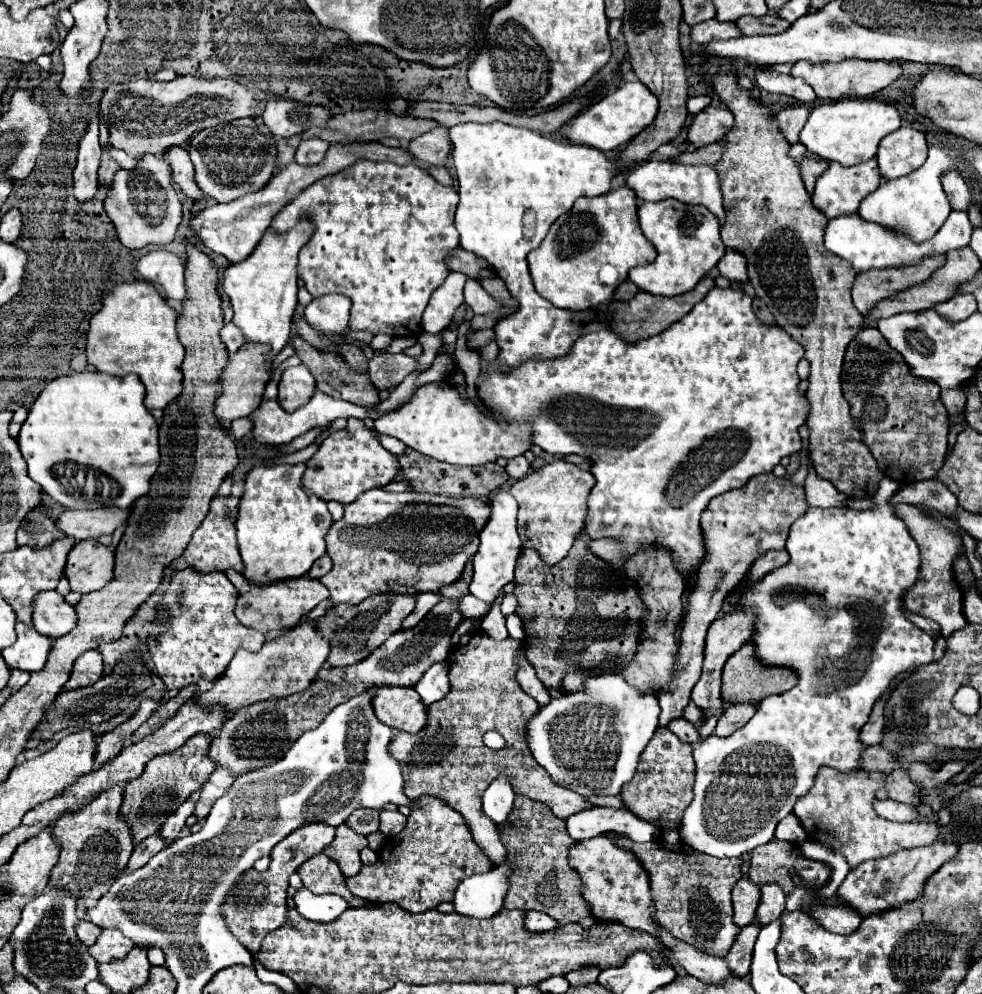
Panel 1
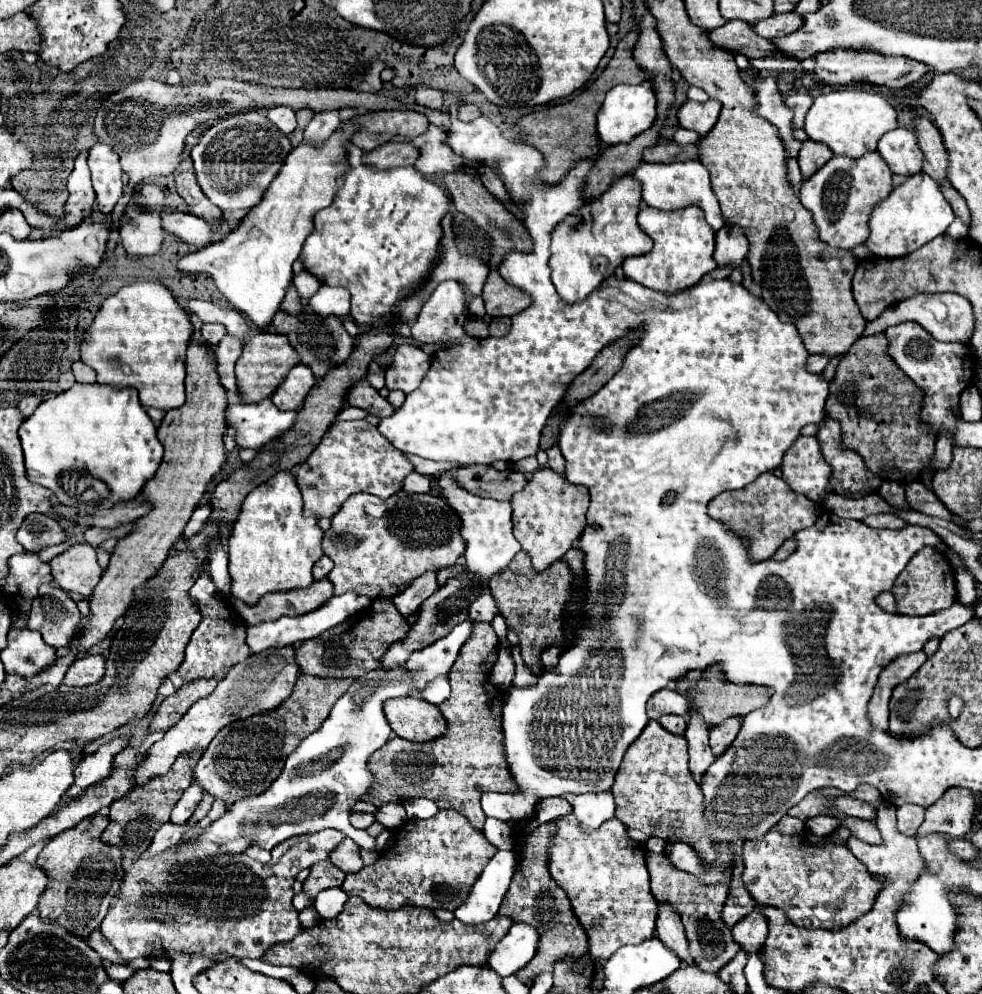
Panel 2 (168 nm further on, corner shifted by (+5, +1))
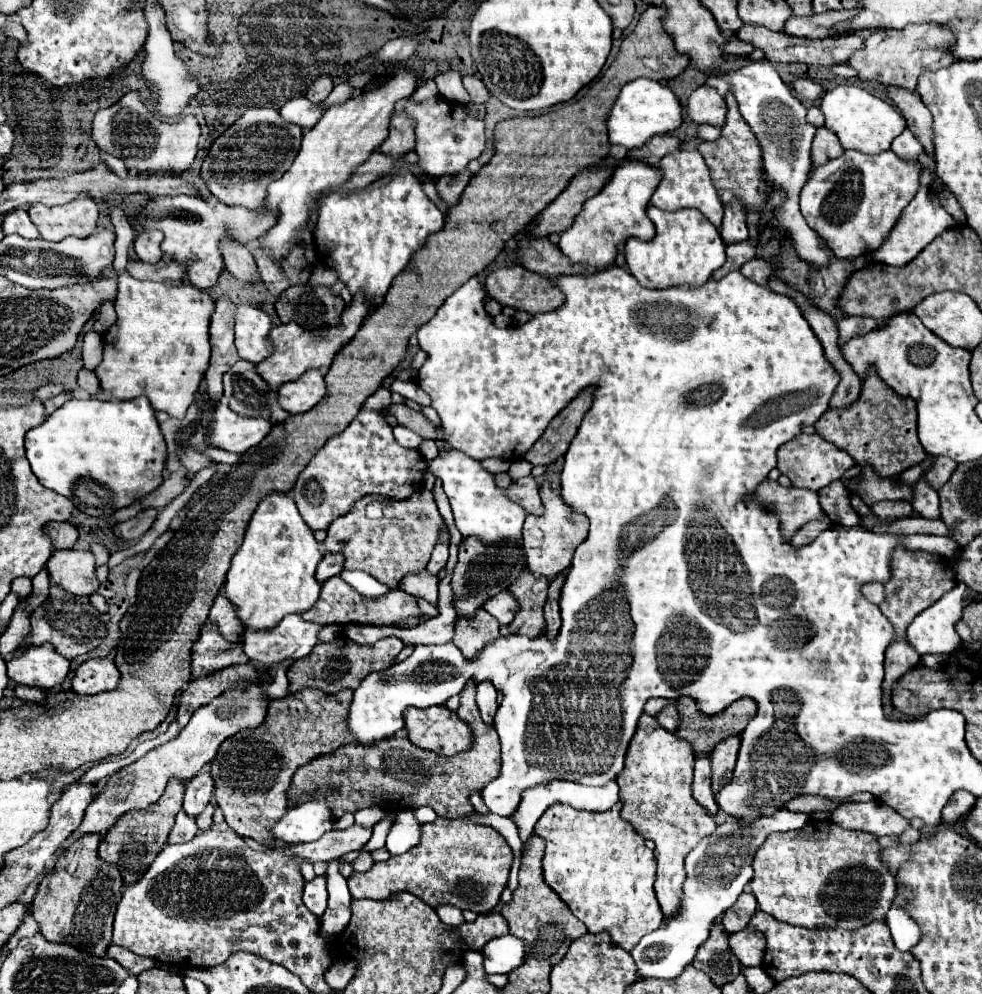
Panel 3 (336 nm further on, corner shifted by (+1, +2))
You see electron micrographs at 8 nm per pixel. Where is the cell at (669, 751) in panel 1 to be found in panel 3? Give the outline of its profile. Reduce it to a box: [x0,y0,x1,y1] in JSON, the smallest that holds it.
[617,712,717,918]

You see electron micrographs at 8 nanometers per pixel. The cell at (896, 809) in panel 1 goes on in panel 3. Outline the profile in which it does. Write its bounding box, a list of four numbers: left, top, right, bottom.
[785,796,837,814]

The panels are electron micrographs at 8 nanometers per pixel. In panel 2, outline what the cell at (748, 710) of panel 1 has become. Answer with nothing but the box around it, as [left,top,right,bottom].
[709,717,743,757]

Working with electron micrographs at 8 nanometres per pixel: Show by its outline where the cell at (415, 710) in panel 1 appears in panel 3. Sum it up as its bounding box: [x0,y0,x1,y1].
[405,706,473,756]

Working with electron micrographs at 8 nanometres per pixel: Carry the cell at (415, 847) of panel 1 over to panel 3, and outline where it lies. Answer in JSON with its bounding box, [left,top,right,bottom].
[347,816,513,914]

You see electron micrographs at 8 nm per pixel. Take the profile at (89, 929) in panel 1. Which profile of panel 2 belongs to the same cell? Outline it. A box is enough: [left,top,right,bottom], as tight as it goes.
[87,929,125,963]

